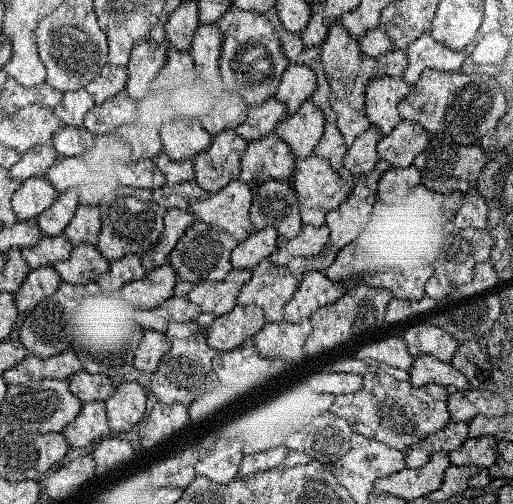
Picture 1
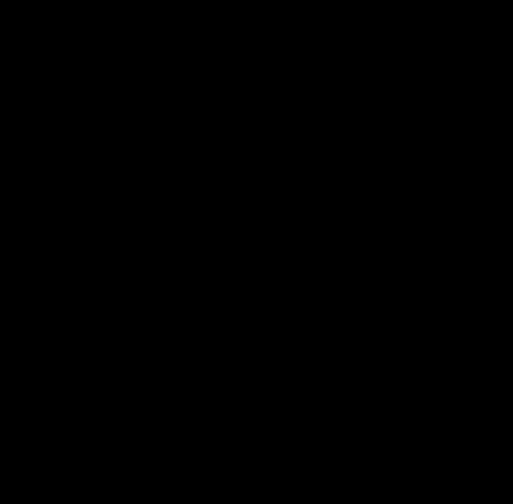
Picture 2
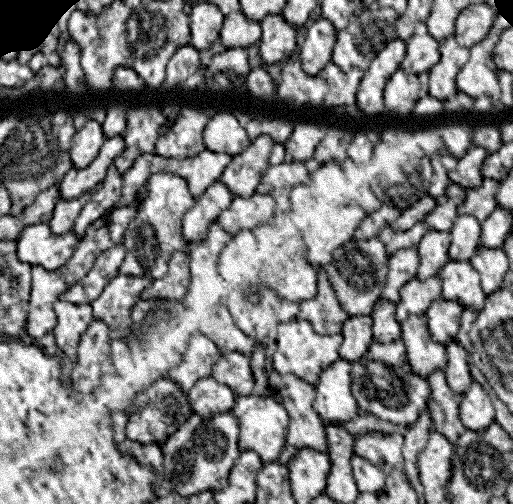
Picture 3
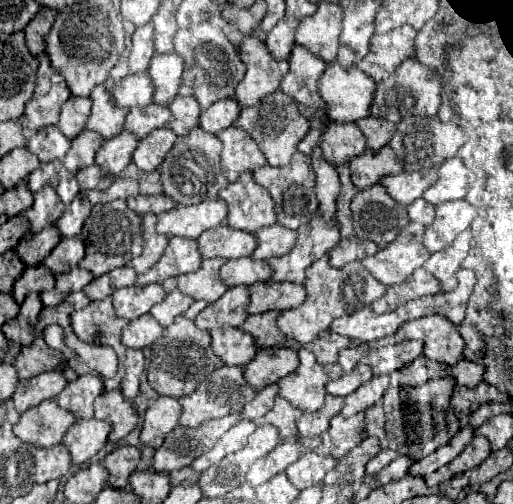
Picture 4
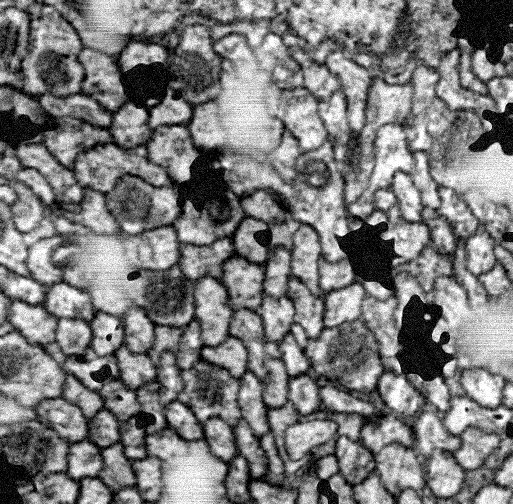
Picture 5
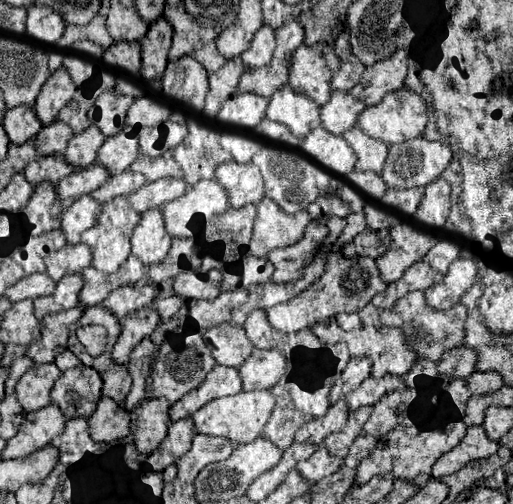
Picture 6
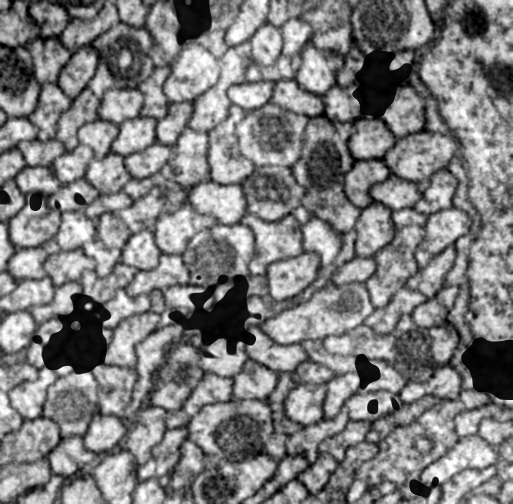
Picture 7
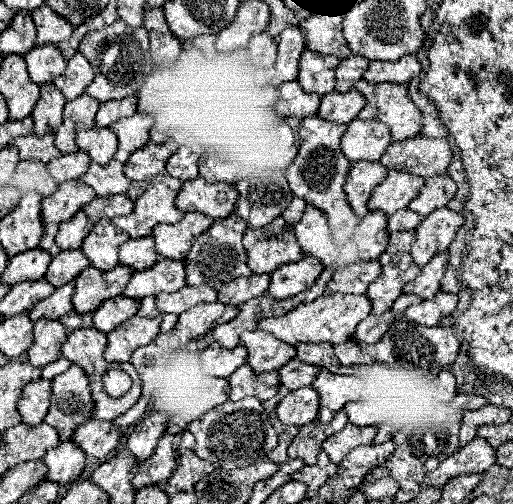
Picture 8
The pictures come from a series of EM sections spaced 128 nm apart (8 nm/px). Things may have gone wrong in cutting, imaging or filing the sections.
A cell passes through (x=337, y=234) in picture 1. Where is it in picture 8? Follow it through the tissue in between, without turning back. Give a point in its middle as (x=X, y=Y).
(x=291, y=279)

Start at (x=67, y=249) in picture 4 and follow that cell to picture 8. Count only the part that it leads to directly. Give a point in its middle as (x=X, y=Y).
(x=67, y=265)

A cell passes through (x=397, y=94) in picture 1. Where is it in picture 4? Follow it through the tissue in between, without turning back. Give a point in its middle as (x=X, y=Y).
(x=347, y=92)

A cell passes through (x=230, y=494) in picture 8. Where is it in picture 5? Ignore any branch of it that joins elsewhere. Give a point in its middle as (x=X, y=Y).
(x=450, y=297)

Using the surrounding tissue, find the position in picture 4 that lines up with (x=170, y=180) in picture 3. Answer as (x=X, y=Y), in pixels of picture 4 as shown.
(x=305, y=330)

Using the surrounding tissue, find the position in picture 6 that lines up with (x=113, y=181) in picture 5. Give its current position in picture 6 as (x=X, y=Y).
(x=283, y=112)

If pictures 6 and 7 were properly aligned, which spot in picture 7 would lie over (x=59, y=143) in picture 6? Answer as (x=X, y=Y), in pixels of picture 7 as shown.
(x=53, y=154)

